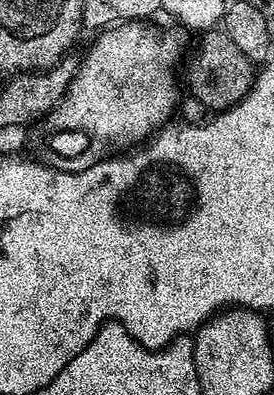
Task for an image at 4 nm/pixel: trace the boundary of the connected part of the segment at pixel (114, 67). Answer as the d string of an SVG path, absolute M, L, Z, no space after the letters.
M146 21L141 22L125 22L117 26L110 27L98 35L99 38L91 47L87 50L87 55L84 56L83 62L81 61L76 65L75 75L73 80L69 84L69 88L65 92L65 96L51 109L49 115L49 121L55 125L56 131L61 130L77 130L80 134L86 136L88 139L91 138L95 142L104 142L107 146L123 146L126 142L131 142L134 138L138 140L146 139L148 136L156 133L160 128L168 125L172 121L171 113L176 113L177 107L181 102L181 93L179 94L179 86L181 90L181 78L175 75L175 69L180 66L184 61L183 58L183 34L184 31L179 28L175 30L158 30L157 27L151 26L155 24L148 24Z

